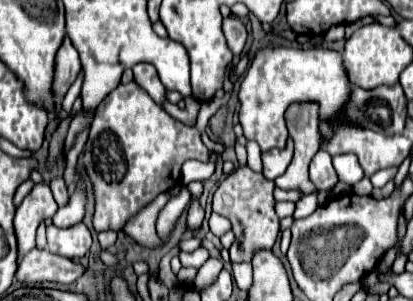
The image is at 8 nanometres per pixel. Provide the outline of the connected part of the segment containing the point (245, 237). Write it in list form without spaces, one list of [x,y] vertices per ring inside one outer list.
[[[239,166],[215,190],[213,212],[225,216],[231,222],[231,230],[237,236],[235,244],[229,248],[231,262],[251,262],[251,256],[253,256],[251,250],[271,248],[275,244],[279,234],[279,216],[275,212],[273,190],[275,190],[275,184],[267,180],[263,174],[253,172],[249,166]]]

